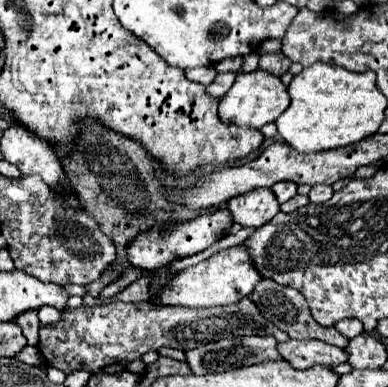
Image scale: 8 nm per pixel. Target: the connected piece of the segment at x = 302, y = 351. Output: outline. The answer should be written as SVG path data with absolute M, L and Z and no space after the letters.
M288 340L284 344L278 344L278 352L292 364L292 368L300 370L314 364L338 366L340 362L348 360L348 352L344 348L324 344L322 340Z

